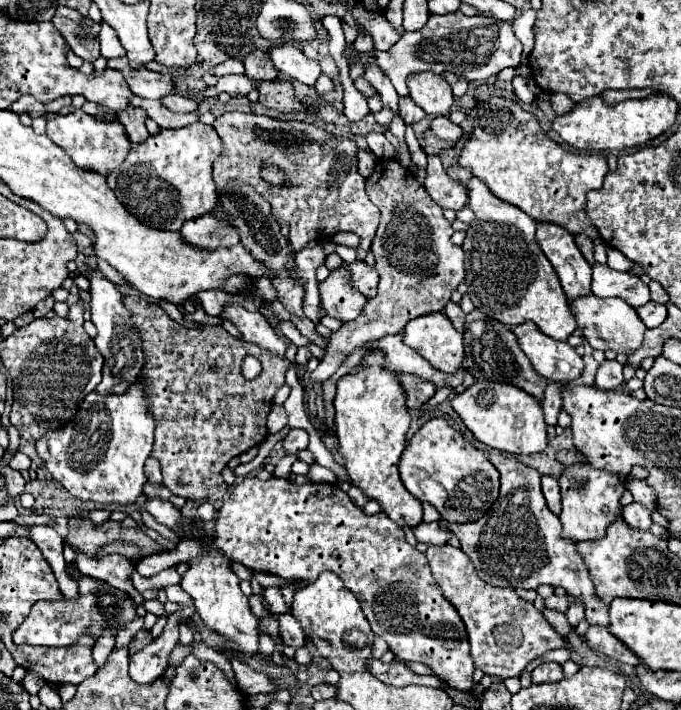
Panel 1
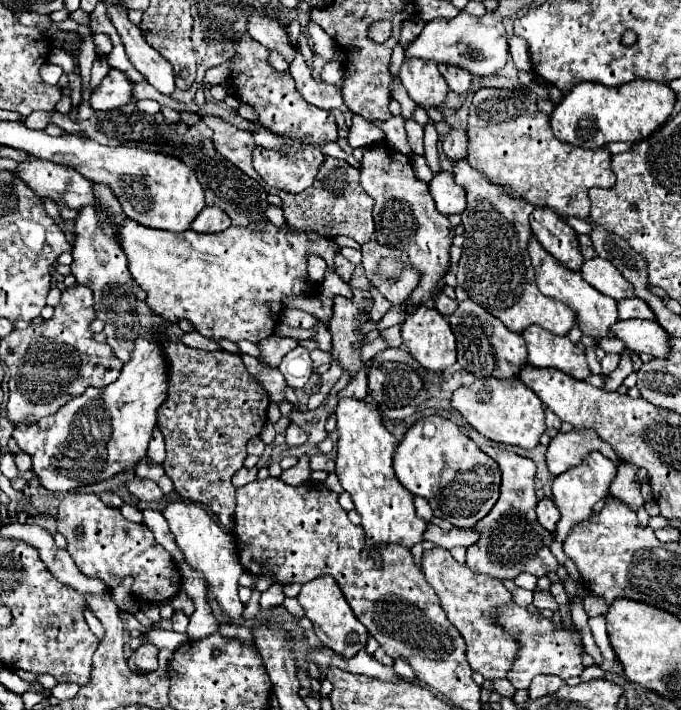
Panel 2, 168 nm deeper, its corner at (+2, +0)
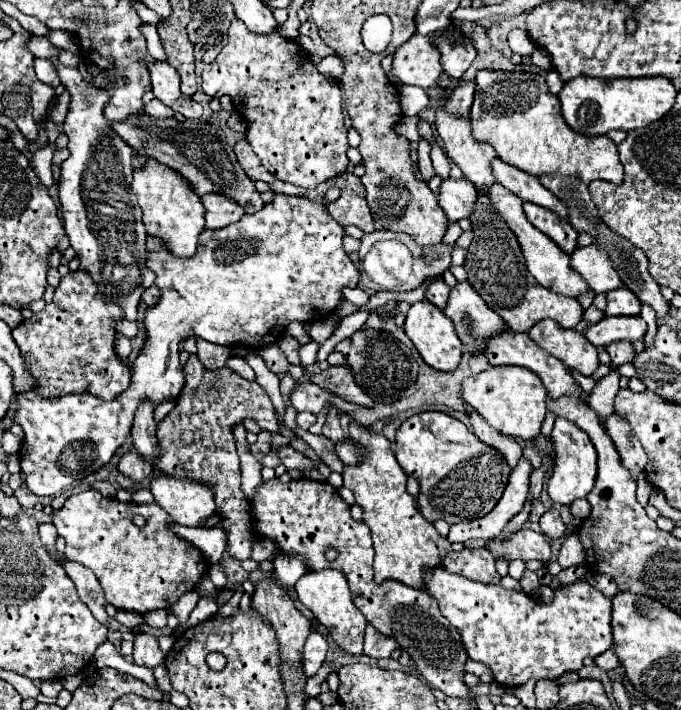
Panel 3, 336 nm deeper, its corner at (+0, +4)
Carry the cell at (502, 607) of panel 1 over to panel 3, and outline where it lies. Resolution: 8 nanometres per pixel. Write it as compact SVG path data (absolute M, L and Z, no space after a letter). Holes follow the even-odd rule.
M463 549L459 553L451 551L443 563L447 571L459 573L481 583L499 583L501 577L495 571L495 557L487 549Z

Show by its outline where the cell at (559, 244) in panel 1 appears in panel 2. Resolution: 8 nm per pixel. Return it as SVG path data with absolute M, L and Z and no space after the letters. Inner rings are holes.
M537 207L529 221L533 235L549 255L553 255L563 267L581 271L583 257L579 251L577 233L565 223L565 219L561 219L553 209Z

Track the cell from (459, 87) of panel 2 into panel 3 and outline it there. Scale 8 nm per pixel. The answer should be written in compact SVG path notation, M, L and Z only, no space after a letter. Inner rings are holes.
M435 37L435 47L441 53L441 65L451 79L459 79L475 59L475 47L471 41L451 41L447 37Z

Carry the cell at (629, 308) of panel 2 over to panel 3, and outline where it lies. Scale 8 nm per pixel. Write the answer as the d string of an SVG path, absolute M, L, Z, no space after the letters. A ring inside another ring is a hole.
M615 289L607 293L605 315L639 315L639 299L629 289Z

